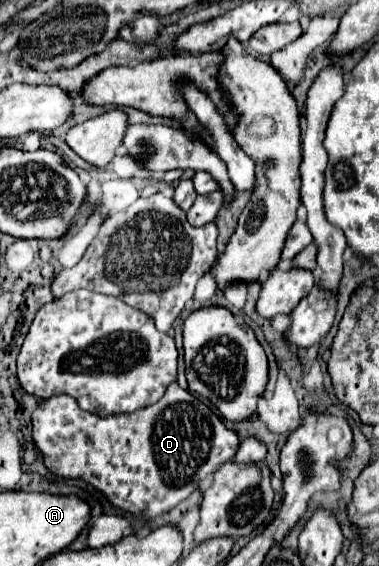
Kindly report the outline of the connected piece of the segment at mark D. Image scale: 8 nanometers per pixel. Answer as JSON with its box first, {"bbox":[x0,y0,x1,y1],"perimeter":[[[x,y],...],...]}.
{"bbox":[33,383,241,519],"perimeter":[[[171,383],[165,395],[139,411],[119,413],[111,417],[99,417],[95,413],[87,413],[75,405],[69,395],[55,395],[45,399],[33,413],[33,441],[43,455],[43,461],[51,473],[57,477],[81,477],[91,483],[95,489],[107,495],[107,499],[135,517],[153,519],[177,503],[181,503],[189,495],[189,485],[197,487],[199,479],[213,475],[225,461],[233,459],[241,437],[235,429],[225,427],[225,423],[215,415],[211,407],[199,403],[195,395],[187,389],[179,387],[179,383]]]}

